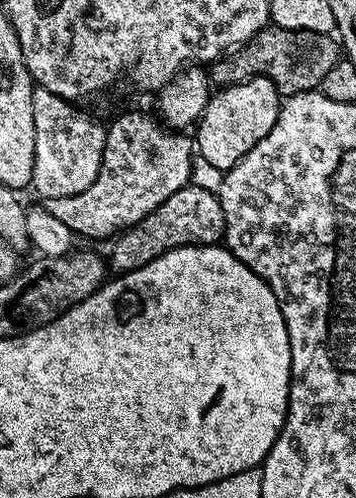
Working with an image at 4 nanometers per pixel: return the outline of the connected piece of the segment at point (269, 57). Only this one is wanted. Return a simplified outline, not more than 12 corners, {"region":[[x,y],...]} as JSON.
{"region":[[270,26],[208,65],[210,85],[265,76],[282,97],[320,89],[328,32]]}

